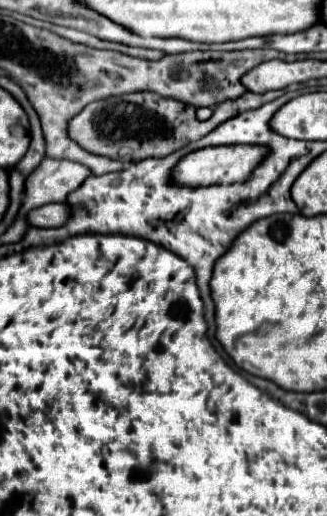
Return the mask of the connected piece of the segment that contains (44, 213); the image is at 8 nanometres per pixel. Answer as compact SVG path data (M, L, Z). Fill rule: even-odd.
M51 203L51 205L43 205L39 209L33 209L29 213L29 223L31 227L59 227L63 225L63 221L67 221L67 217L71 217L71 207L69 203Z

